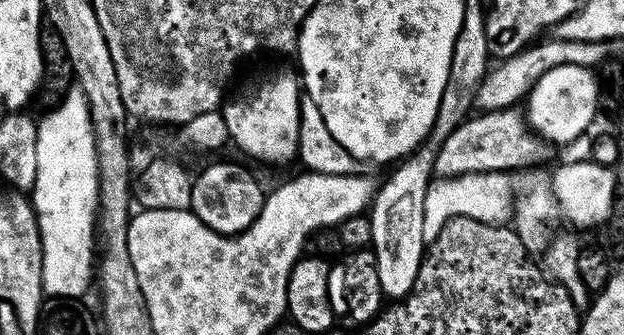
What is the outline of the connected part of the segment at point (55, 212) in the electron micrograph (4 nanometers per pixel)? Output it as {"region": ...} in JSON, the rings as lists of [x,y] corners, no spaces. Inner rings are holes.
{"region":[[[72,90],[59,105],[52,107],[44,120],[38,121],[37,178],[29,199],[39,221],[39,237],[43,243],[43,291],[51,298],[79,298],[93,284],[93,256],[91,260],[91,220],[99,203],[97,173],[95,171],[95,135],[91,125],[91,111],[82,92]]]}

